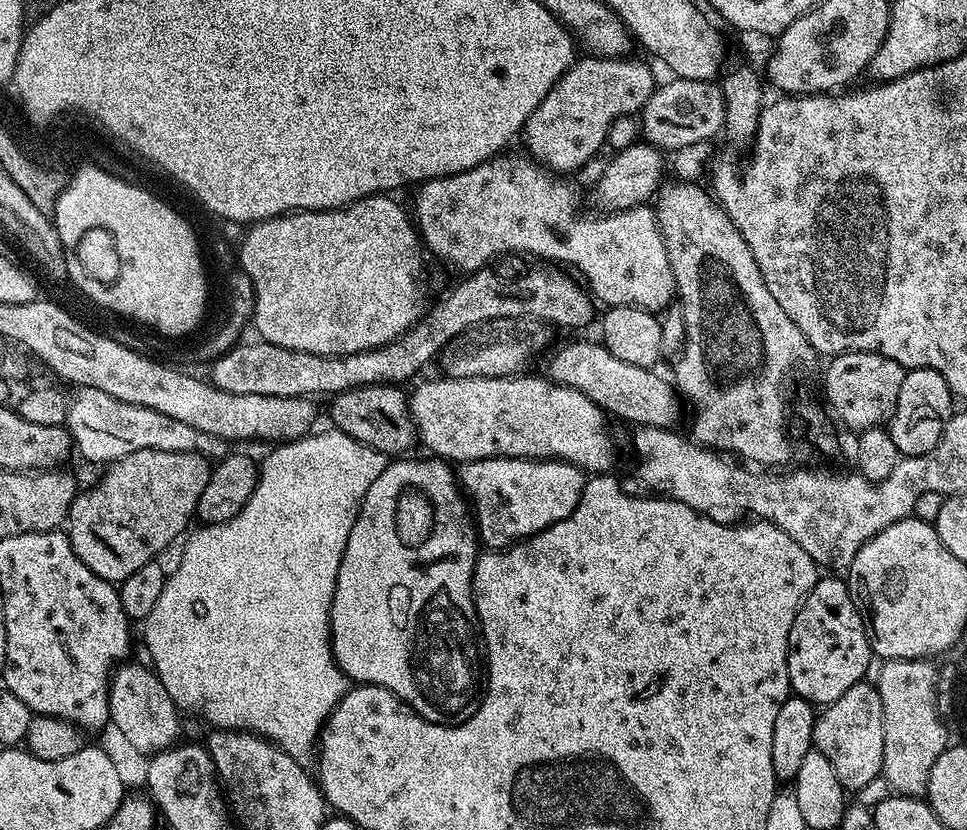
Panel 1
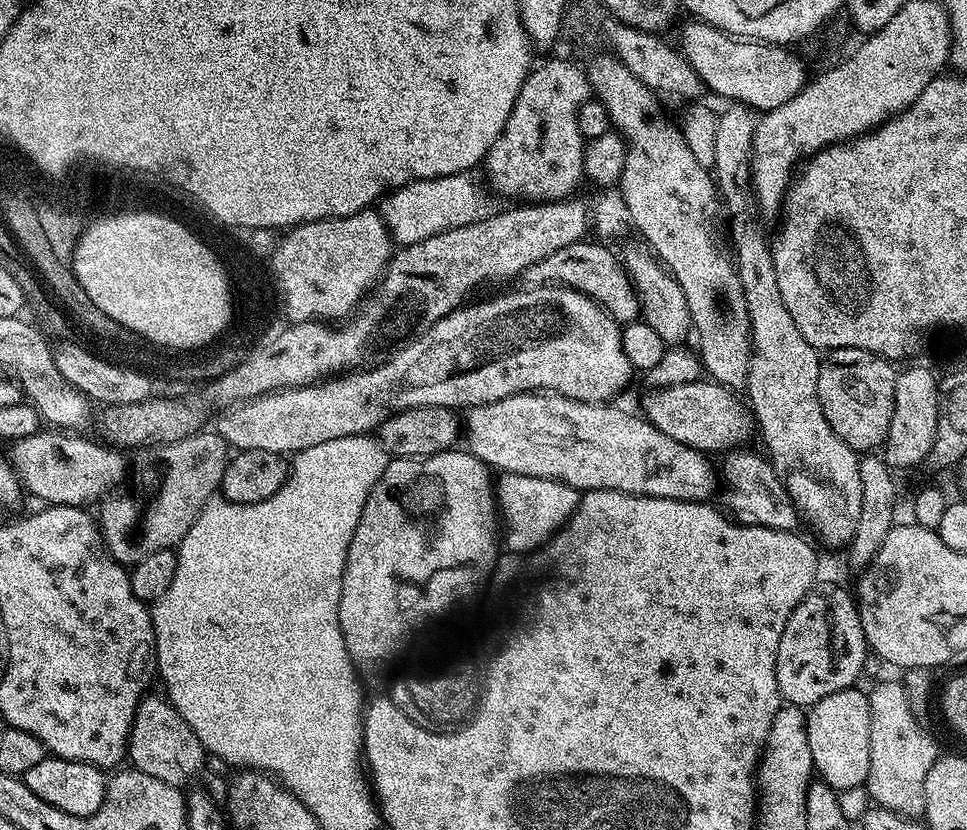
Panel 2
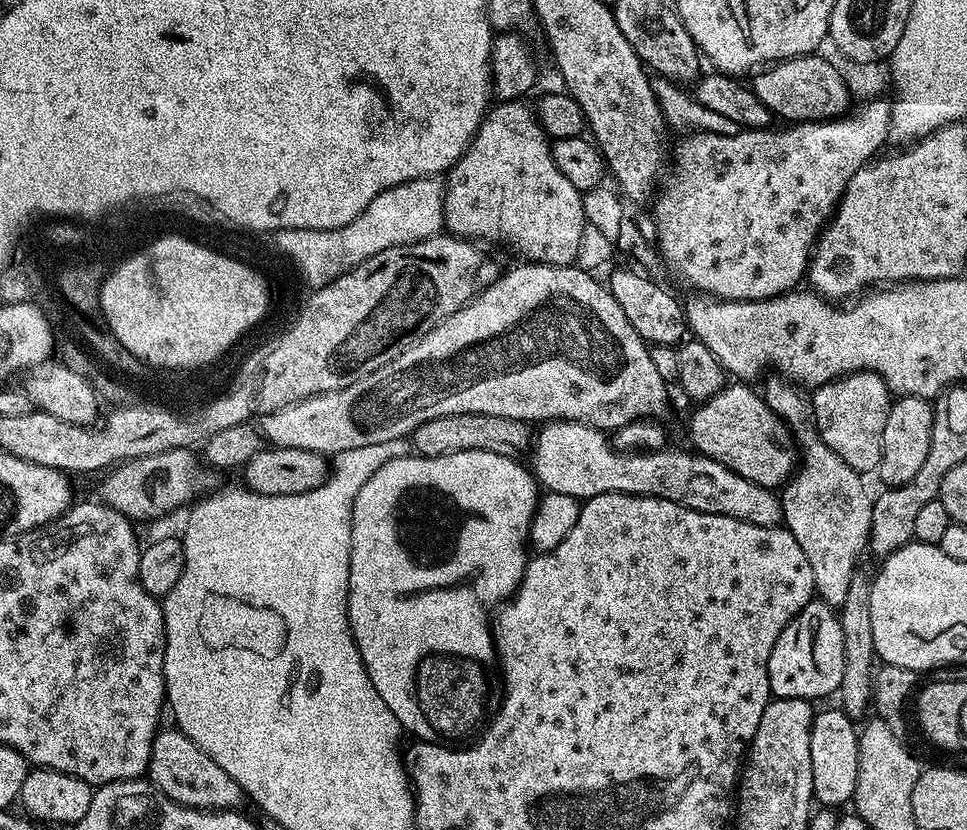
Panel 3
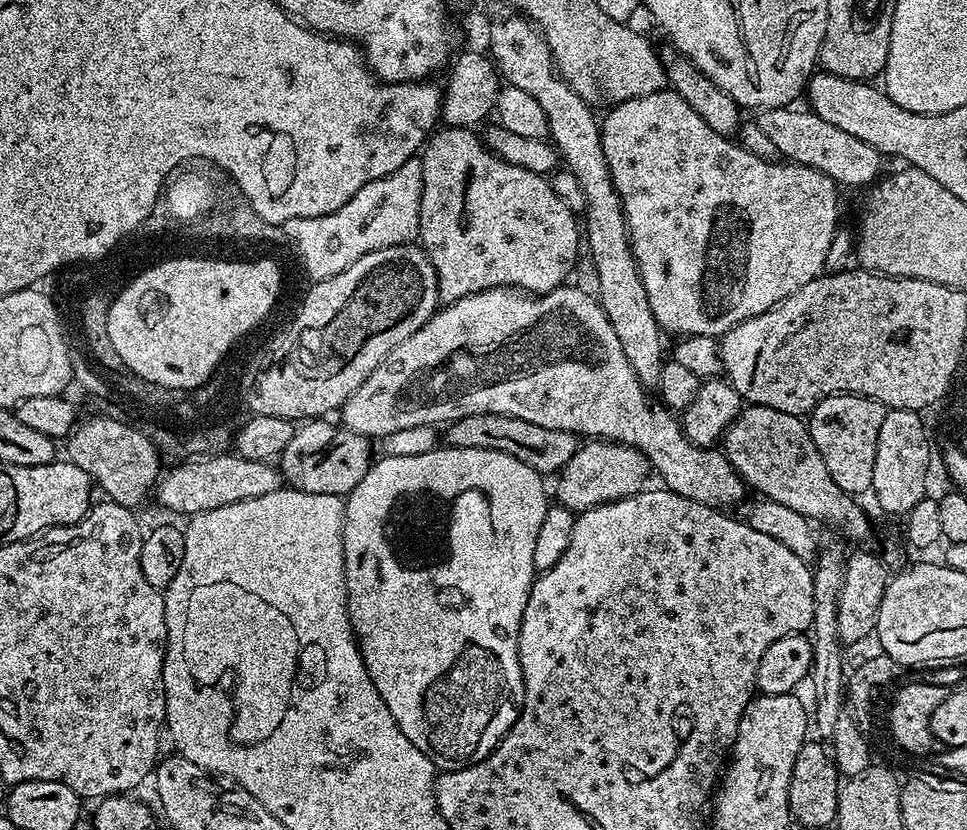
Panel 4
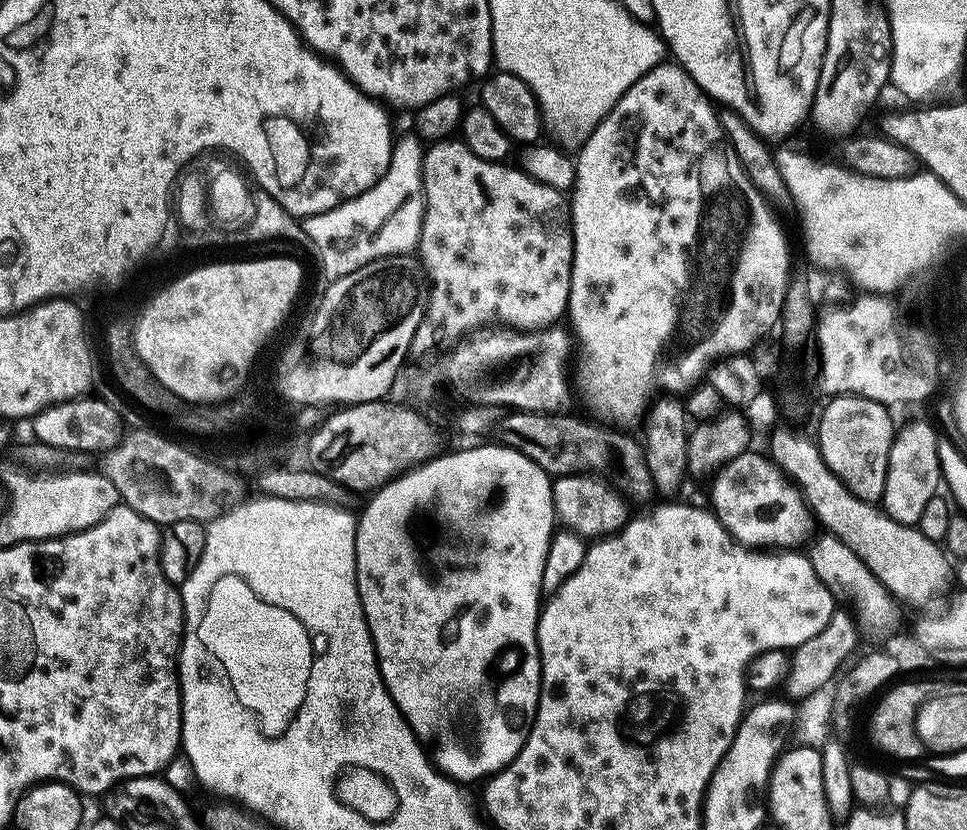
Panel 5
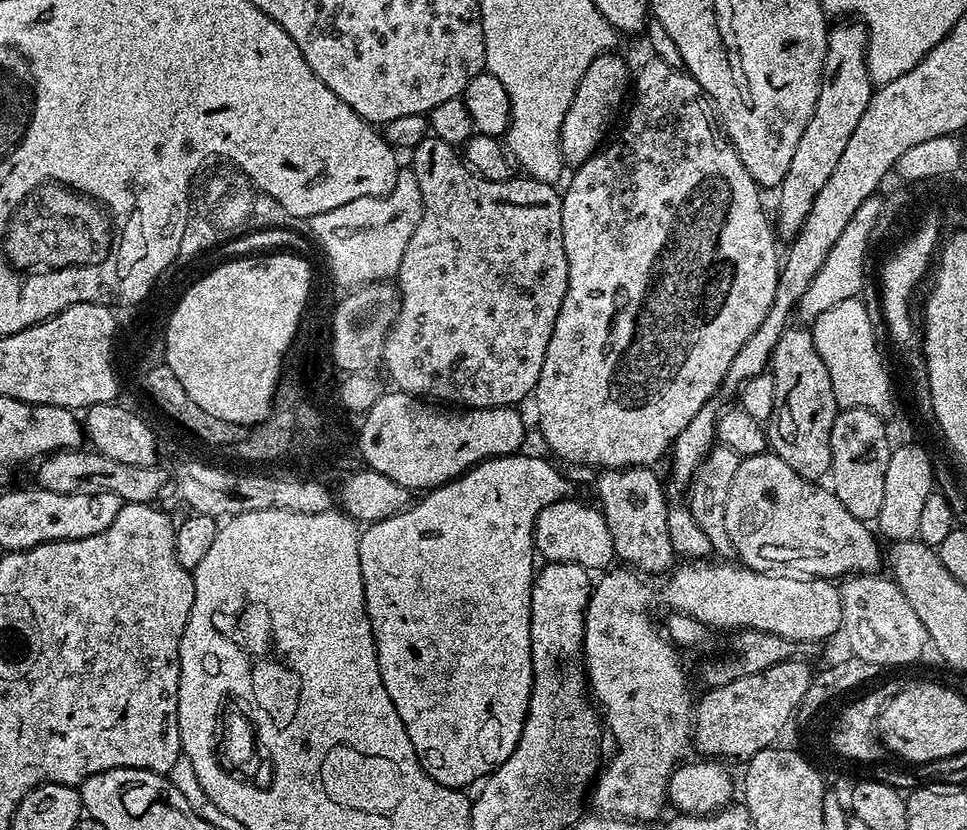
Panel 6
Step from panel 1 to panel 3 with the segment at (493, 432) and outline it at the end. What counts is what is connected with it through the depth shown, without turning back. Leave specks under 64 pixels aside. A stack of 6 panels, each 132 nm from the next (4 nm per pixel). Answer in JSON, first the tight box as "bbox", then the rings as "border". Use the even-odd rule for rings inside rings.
{"bbox":[531,420,784,528],"border":[[[554,420],[543,425],[541,432],[534,436],[531,471],[539,487],[548,492],[570,494],[581,502],[598,494],[626,494],[627,496],[656,496],[659,500],[669,500],[675,504],[685,504],[690,510],[706,514],[722,514],[726,518],[738,518],[754,526],[775,528],[783,521],[784,511],[780,509],[780,497],[771,488],[763,488],[722,466],[709,456],[688,452],[668,452],[669,450],[621,450],[601,429],[573,420]]]}

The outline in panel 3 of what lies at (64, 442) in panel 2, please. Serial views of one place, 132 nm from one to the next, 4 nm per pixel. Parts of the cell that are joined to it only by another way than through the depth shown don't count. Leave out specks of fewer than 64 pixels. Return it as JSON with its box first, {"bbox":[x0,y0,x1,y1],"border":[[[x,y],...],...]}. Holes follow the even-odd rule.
{"bbox":[100,448,217,522],"border":[[[175,448],[174,450],[150,454],[137,460],[129,460],[123,464],[115,465],[103,477],[103,479],[105,478],[104,485],[100,488],[101,494],[104,495],[101,496],[103,503],[114,510],[118,510],[133,522],[139,522],[139,520],[156,520],[159,516],[164,516],[167,512],[174,511],[175,508],[185,507],[184,509],[187,509],[201,494],[211,493],[217,487],[217,473],[211,467],[205,466],[202,463],[201,457],[197,453],[196,457],[194,453],[195,451],[192,448]]]}

